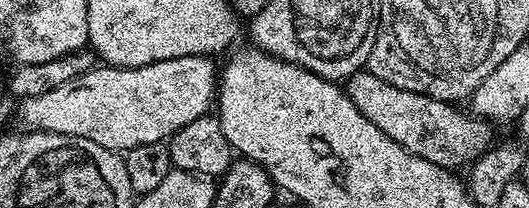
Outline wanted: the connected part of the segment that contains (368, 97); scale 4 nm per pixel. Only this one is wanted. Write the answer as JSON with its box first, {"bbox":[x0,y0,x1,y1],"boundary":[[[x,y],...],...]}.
{"bbox":[346,70,493,170],"boundary":[[[361,70],[349,76],[346,81],[346,91],[354,102],[354,106],[358,106],[358,110],[362,110],[362,114],[366,114],[366,119],[374,122],[374,126],[378,126],[378,130],[382,130],[386,138],[394,138],[394,142],[398,142],[398,146],[402,146],[407,152],[418,158],[426,158],[426,162],[434,162],[434,166],[439,168],[460,170],[456,168],[462,167],[463,164],[464,167],[471,165],[473,160],[479,159],[484,152],[493,147],[493,125],[467,111],[459,112],[456,109],[459,107],[455,103],[435,100],[426,94],[414,94],[414,90],[398,90],[398,86],[390,86],[390,82],[382,82],[382,78],[378,78],[367,70]]]}

